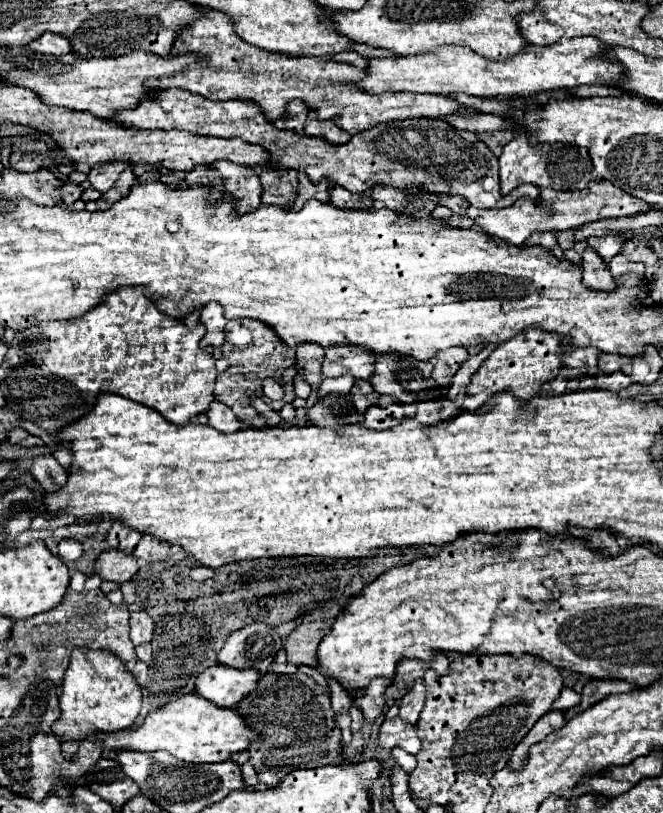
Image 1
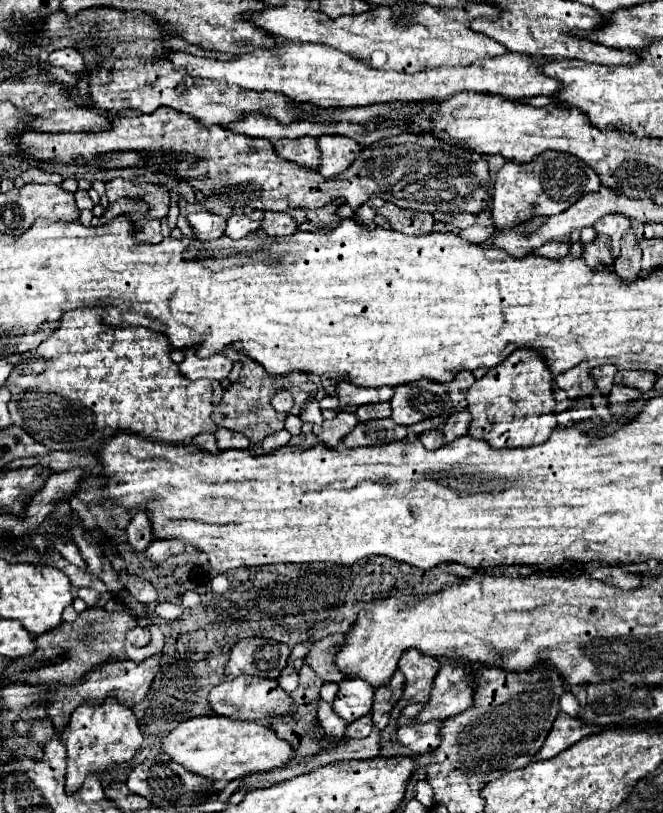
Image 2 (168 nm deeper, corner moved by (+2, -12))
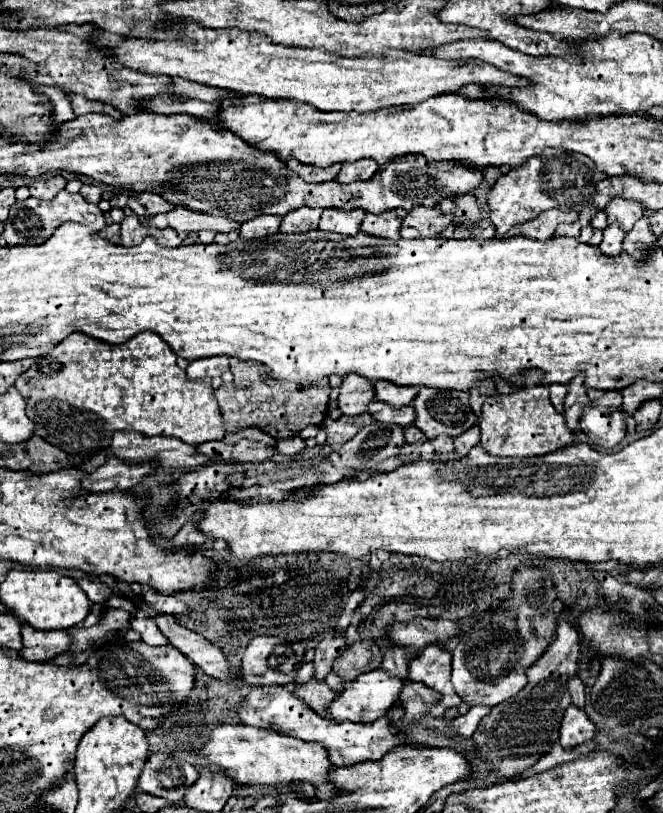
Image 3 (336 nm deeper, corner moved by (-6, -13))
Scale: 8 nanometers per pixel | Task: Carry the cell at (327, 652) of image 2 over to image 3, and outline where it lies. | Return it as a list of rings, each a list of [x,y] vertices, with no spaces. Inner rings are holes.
[[[364,639],[364,641],[356,641],[350,647],[346,647],[342,651],[342,655],[334,661],[332,671],[342,679],[342,681],[352,681],[356,679],[360,673],[368,673],[380,667],[384,655],[382,649],[378,647],[378,643],[374,639]]]

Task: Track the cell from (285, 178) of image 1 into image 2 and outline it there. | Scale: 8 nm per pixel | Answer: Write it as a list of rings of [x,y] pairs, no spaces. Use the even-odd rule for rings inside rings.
[[[264,212],[262,230],[268,236],[286,236],[298,232],[298,222],[288,212]]]

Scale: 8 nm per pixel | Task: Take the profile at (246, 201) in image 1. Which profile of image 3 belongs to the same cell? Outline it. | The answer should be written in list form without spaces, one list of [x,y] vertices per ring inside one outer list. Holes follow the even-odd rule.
[[[262,215],[256,219],[250,219],[246,223],[240,225],[240,237],[242,239],[258,239],[258,237],[266,237],[272,233],[278,233],[280,227],[280,217],[274,215]]]

